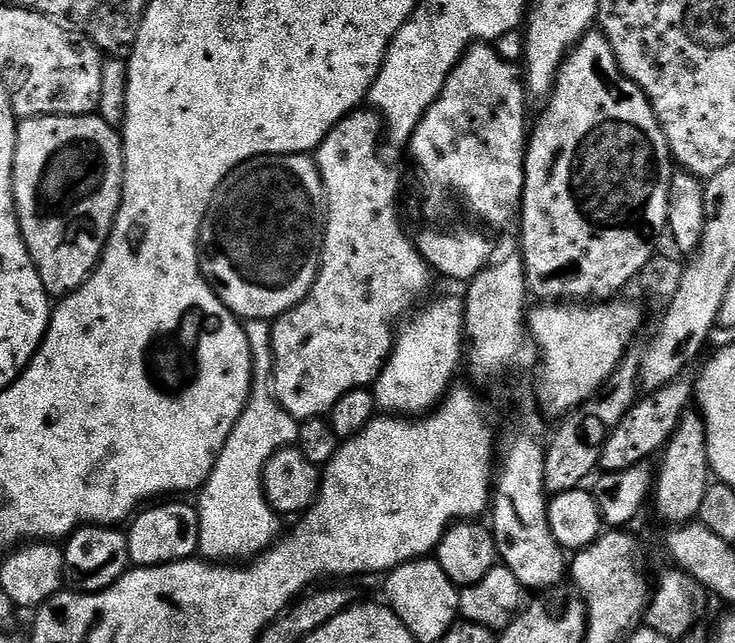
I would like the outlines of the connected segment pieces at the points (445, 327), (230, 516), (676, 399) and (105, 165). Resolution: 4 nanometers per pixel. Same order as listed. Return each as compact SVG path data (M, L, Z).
M459 295L457 297L444 296L441 300L436 300L433 304L422 308L415 314L409 315L399 325L394 336L392 352L388 355L388 361L384 363L384 369L380 371L380 377L376 379L374 385L376 406L385 413L403 414L405 417L412 418L417 414L424 414L435 409L449 391L453 383L451 382L452 375L455 374L456 367L460 364L460 343L465 343L466 340L463 299Z
M249 320L244 324L244 333L250 342L252 351L252 395L248 405L242 410L234 430L230 430L230 438L226 438L226 446L218 454L214 462L214 470L208 475L208 481L199 489L200 504L200 547L199 555L209 562L248 562L267 552L281 535L281 517L270 506L264 493L264 464L279 448L295 445L300 429L300 421L295 420L276 401L274 391L274 373L276 363L272 360L272 324L267 320Z
M687 375L679 376L674 382L659 388L657 392L650 392L641 395L636 401L636 405L630 409L618 422L618 426L606 438L606 446L602 446L602 458L600 459L599 471L606 472L625 472L631 468L641 467L652 455L663 453L668 444L668 439L676 432L676 427L684 413L689 411L690 405L694 400L694 384Z
M98 114L30 116L16 126L12 167L16 217L49 297L63 298L91 276L108 244L124 193L124 141Z

